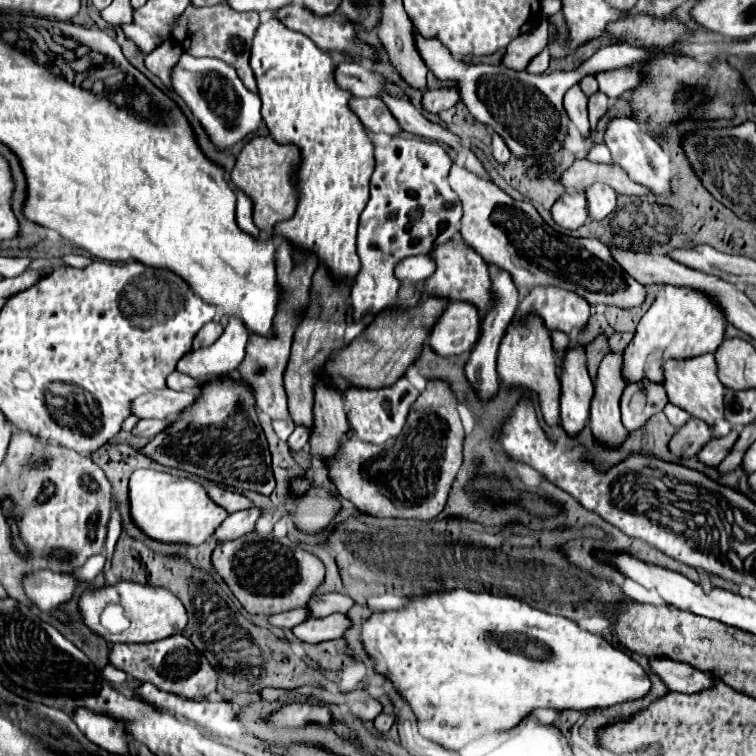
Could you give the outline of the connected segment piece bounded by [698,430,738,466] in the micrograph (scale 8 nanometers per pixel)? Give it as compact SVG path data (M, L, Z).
M730 430L730 434L724 436L724 438L712 438L712 440L700 450L698 458L700 458L704 464L708 464L708 466L718 466L718 464L728 456L728 452L732 450L732 446L734 446L736 440L738 440L738 432L736 432L736 430Z

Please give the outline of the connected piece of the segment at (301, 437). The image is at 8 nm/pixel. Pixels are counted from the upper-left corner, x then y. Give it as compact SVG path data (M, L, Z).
M298 424L298 426L294 428L294 432L290 434L290 438L288 438L288 446L290 446L292 450L302 450L302 448L306 446L308 438L310 438L310 428L306 428L304 424Z

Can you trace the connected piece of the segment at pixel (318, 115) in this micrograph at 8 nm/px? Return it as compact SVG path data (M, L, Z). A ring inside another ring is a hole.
M276 16L258 26L250 66L262 98L262 118L270 134L280 144L296 144L302 154L296 172L302 192L296 214L278 224L274 236L288 236L300 248L314 250L336 278L354 278L360 270L356 228L362 208L368 204L376 160L366 128L350 110L352 94L336 84L334 58L302 32L284 26Z

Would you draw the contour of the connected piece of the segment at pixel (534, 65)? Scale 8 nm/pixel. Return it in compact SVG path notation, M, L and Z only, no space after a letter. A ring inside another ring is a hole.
M544 48L540 54L536 54L532 60L530 60L530 64L528 64L528 72L530 74L542 74L542 72L546 72L548 70L548 60L550 60L550 52L548 52L548 48Z

